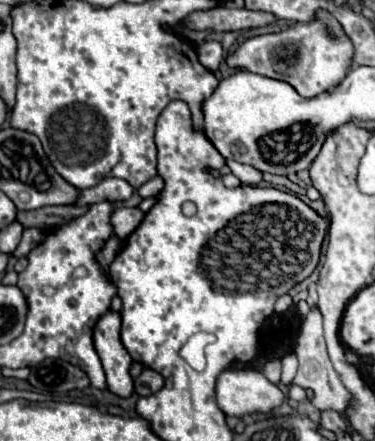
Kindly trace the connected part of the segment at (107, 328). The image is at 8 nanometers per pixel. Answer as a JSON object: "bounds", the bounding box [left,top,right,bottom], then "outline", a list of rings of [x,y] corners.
{"bounds":[94,312,134,398],"outline":[[[106,312],[94,328],[94,346],[100,358],[104,358],[108,390],[120,398],[128,398],[134,392],[134,380],[130,376],[132,356],[120,342],[120,314]]]}

